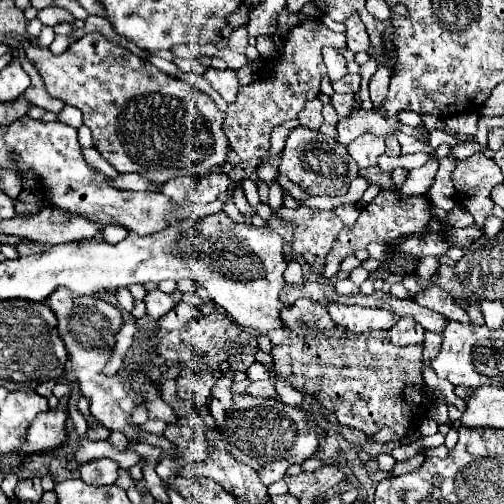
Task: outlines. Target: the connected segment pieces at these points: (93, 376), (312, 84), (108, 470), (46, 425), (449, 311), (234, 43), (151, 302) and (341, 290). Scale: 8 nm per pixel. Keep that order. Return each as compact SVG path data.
M56 288L56 292L52 292L52 296L44 304L50 306L52 312L56 314L60 338L64 340L64 346L68 348L68 364L64 366L64 370L68 374L76 376L80 392L90 402L90 412L110 432L120 432L130 442L138 440L138 442L150 444L150 446L166 452L170 458L180 460L180 452L178 452L176 444L172 444L166 436L144 432L140 426L130 422L132 412L134 412L134 398L132 398L132 390L128 388L128 370L134 370L136 364L124 364L122 374L114 374L114 376L104 374L104 366L110 362L110 356L116 348L116 334L122 328L120 310L100 298L94 298L94 296L90 296L90 298L88 296L72 296L66 288Z
M318 19L305 20L287 35L280 56L272 60L266 72L248 86L240 86L238 100L228 106L224 116L224 132L230 140L230 148L242 160L266 160L270 156L270 132L280 124L292 120L308 100L314 100L320 92L320 80L326 74L322 60L322 48L342 48L346 36L330 30Z
M94 458L80 466L80 474L86 484L94 486L114 484L118 478L118 464L110 458Z
M68 396L60 400L56 410L48 412L48 414L40 414L38 420L32 422L32 426L28 430L28 444L22 448L24 454L54 450L64 444L64 440L66 440L64 426L68 420L66 400L68 400Z
M430 286L430 288L426 288L424 292L420 292L420 294L416 296L416 302L418 302L420 306L432 308L432 310L448 316L450 320L460 320L462 324L470 322L470 320L468 320L468 314L466 314L456 302L452 302L452 298L450 298L444 290L440 290L440 288L436 288L436 286Z
M240 26L240 28L236 28L236 30L232 32L232 36L228 38L228 46L230 46L234 52L240 52L240 54L246 52L246 46L248 46L248 32L246 32L244 26Z
M152 290L152 292L146 292L146 296L144 296L144 304L146 304L148 316L152 320L158 320L164 314L168 314L180 300L182 300L180 290L174 290L172 294L166 294L162 290Z
M344 278L344 280L336 282L336 292L340 296L356 296L360 292L360 288L350 278Z

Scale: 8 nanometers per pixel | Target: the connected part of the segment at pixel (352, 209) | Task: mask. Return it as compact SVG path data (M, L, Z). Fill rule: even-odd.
M354 204L338 206L338 208L334 208L334 212L340 216L340 220L342 220L346 226L352 226L352 224L358 220L358 216L360 216L358 206L354 206Z

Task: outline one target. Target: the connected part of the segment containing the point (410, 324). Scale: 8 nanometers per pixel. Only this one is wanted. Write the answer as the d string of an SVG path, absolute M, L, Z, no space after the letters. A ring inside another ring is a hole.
M400 318L400 320L388 330L388 336L390 336L392 344L396 344L396 346L422 344L422 342L424 342L424 328L420 328L420 324L416 324L416 320Z

